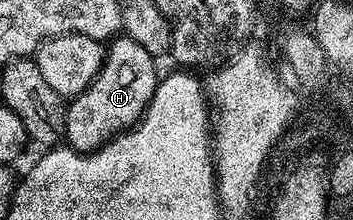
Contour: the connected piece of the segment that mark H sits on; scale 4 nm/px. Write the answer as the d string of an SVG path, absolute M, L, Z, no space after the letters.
M126 35L116 36L106 46L103 66L93 83L89 83L89 87L85 87L85 91L81 91L76 97L70 98L66 106L63 118L66 144L77 153L94 153L96 149L102 149L104 143L112 141L117 134L124 133L126 129L137 124L143 112L147 110L147 105L153 99L155 89L161 80L161 73L155 70L155 61L153 54L145 51L141 43L133 43L133 39Z

